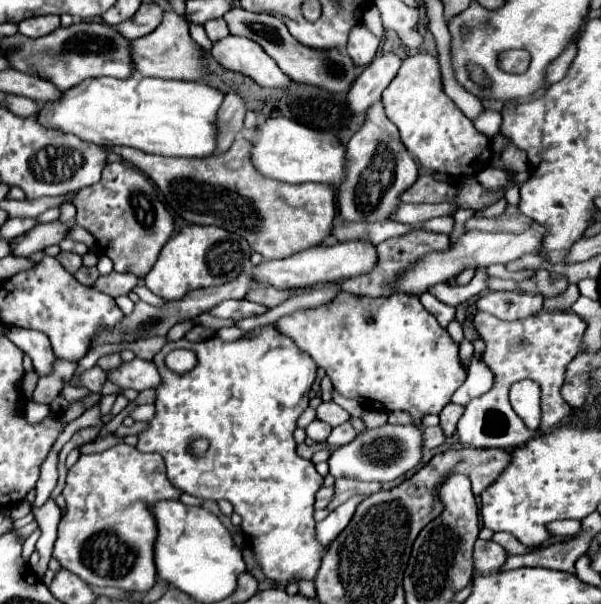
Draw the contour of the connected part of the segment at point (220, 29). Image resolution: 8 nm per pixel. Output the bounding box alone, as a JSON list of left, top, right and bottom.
[204,17,230,43]

